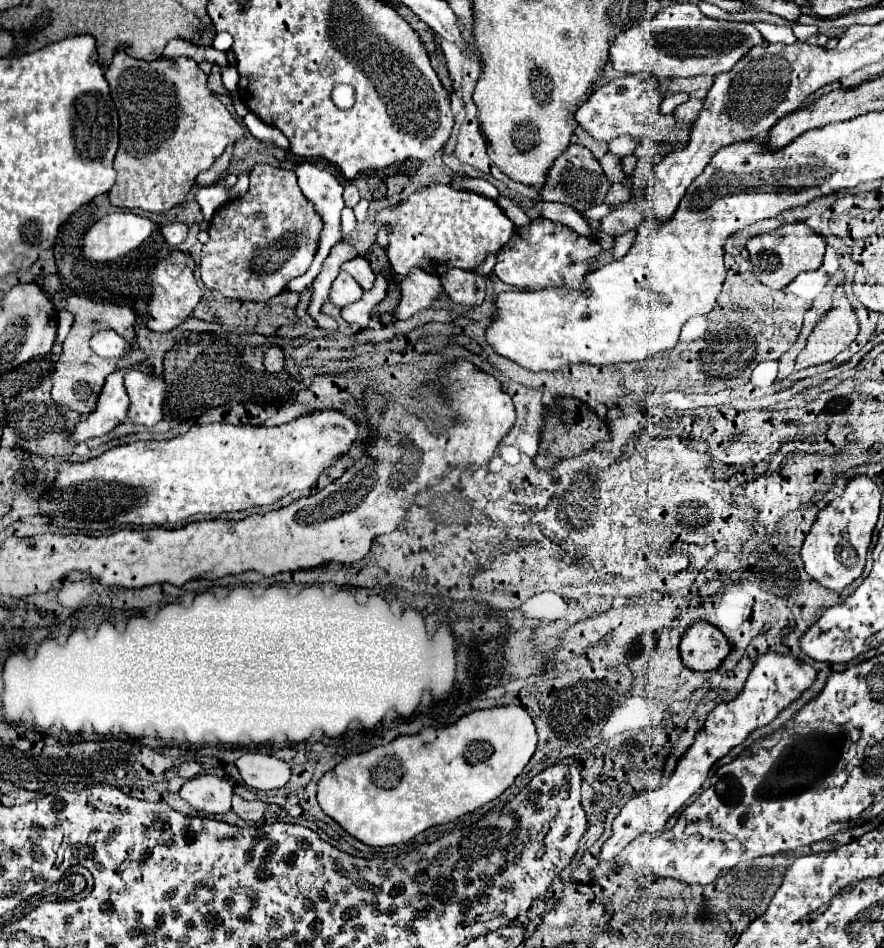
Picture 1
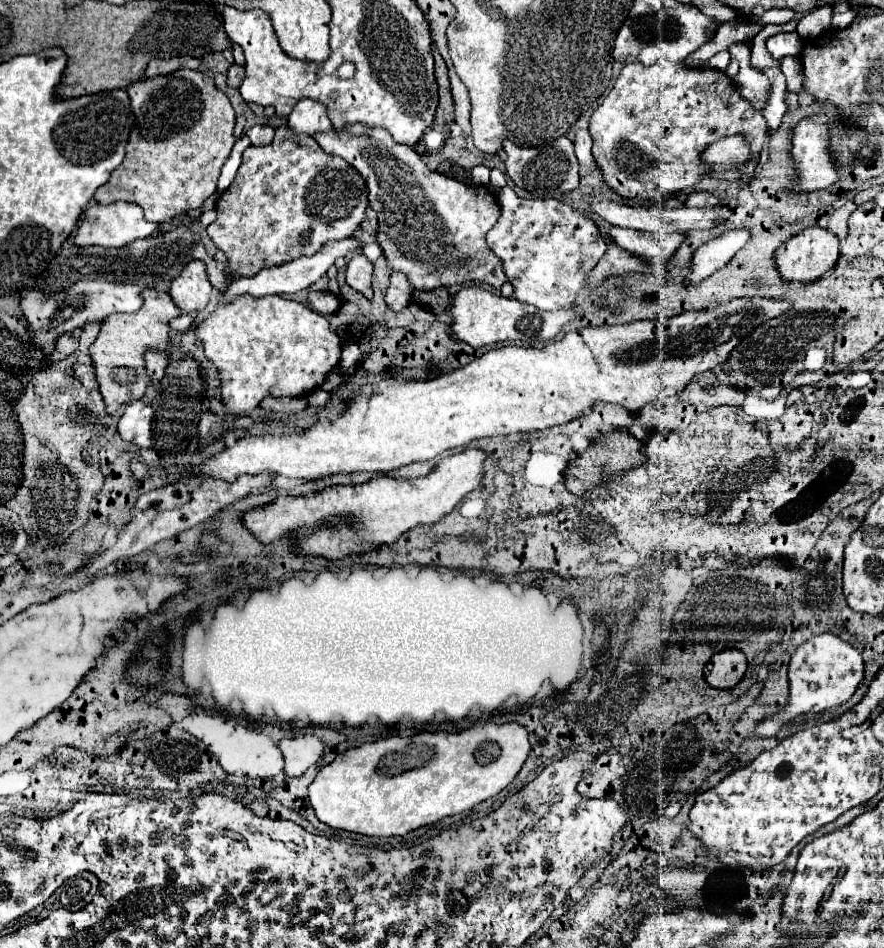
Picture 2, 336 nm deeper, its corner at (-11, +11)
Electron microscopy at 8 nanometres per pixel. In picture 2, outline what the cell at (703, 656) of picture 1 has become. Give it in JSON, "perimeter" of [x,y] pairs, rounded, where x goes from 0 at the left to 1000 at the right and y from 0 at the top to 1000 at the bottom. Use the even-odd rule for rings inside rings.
{"perimeter":[[[836,685],[809,689],[798,701],[798,718],[813,727],[827,727],[845,708],[845,693]]]}

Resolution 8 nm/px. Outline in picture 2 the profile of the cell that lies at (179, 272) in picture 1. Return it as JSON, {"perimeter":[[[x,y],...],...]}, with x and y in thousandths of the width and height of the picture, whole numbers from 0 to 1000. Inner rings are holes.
{"perimeter":[[[216,275],[207,282],[205,290],[196,294],[191,311],[196,313],[198,322],[205,330],[230,328],[239,315],[239,299],[232,288],[232,277]]]}

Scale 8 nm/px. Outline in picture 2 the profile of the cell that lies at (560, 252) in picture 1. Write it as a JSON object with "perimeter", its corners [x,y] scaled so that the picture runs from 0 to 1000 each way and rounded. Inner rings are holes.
{"perimeter":[[[578,197],[564,201],[564,216],[567,229],[551,246],[551,258],[569,275],[583,303],[580,313],[614,328],[648,322],[655,307],[664,303],[666,288],[687,265],[673,233],[630,210],[587,208]]]}

